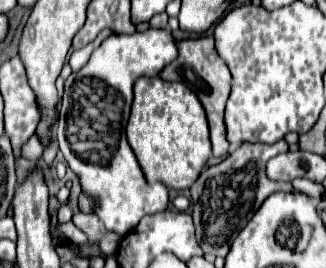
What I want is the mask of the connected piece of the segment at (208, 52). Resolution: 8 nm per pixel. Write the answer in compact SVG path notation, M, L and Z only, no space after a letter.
M205 36L205 38L189 38L189 40L175 40L179 54L177 60L173 60L169 66L163 68L163 72L159 72L159 76L163 80L177 80L187 84L199 98L199 102L203 104L205 112L207 112L207 120L209 120L209 130L211 130L211 146L213 146L213 156L223 156L229 148L229 142L225 140L225 122L223 122L223 110L225 110L225 102L231 90L231 72L225 64L225 60L221 60L221 56L215 50L213 38Z

